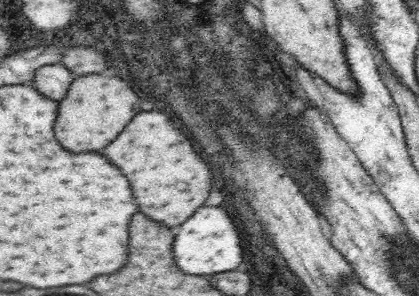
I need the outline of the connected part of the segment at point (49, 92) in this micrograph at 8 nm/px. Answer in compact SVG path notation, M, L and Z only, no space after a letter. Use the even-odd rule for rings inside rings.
M61 64L43 66L31 83L43 96L51 100L63 100L68 93L70 84L75 80L75 74Z

